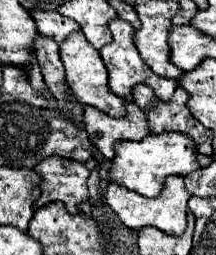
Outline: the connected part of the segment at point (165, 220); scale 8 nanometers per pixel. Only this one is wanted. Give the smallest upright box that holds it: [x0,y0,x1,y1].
[105,176,191,236]

